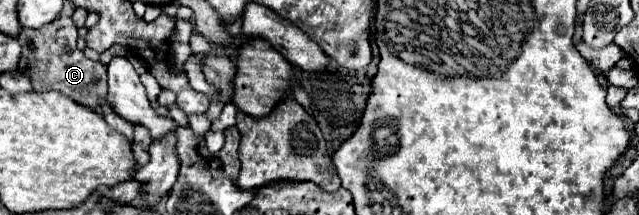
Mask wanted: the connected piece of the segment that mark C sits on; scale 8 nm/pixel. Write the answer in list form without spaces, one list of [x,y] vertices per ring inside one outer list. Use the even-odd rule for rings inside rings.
[[[59,16],[57,20],[31,30],[31,28],[21,28],[19,32],[19,42],[23,46],[21,50],[21,60],[19,60],[19,70],[23,76],[27,76],[33,84],[33,90],[45,92],[45,90],[57,90],[63,96],[97,110],[99,114],[101,104],[99,100],[107,100],[107,66],[101,64],[99,60],[87,58],[79,48],[77,48],[77,26],[69,16]]]

